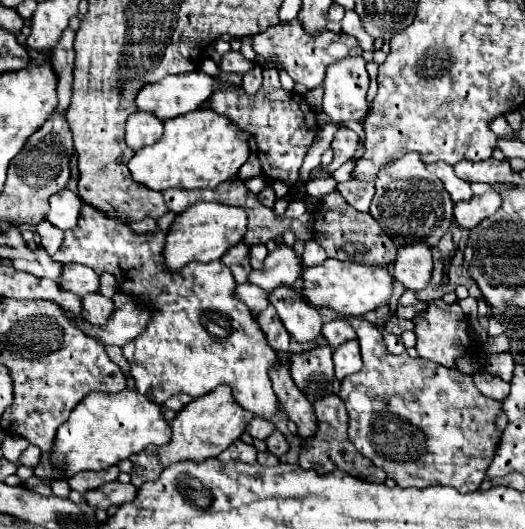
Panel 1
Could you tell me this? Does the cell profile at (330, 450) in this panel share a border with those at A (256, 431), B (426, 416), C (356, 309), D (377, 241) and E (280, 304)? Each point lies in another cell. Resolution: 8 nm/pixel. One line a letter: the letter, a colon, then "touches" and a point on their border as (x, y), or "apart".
A: apart
B: touches (353, 444)
C: apart
D: apart
E: apart

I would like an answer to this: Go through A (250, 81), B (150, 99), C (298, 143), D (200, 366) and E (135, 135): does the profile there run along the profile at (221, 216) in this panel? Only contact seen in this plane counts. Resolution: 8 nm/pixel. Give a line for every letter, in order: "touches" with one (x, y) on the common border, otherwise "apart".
A: apart
B: apart
C: apart
D: touches (183, 266)
E: apart

